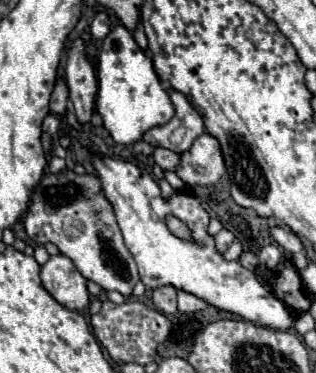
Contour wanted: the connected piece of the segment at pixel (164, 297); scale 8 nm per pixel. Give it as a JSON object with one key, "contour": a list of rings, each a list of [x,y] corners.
{"contour":[[[160,286],[154,290],[154,306],[164,314],[176,314],[176,288],[174,286]]]}

